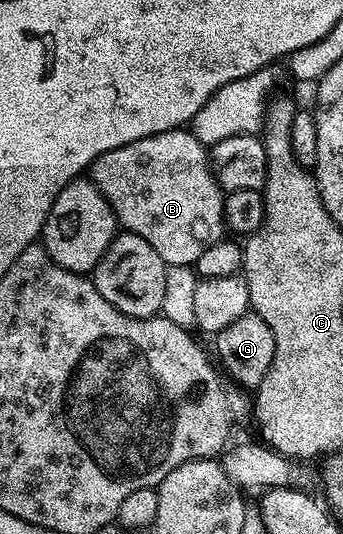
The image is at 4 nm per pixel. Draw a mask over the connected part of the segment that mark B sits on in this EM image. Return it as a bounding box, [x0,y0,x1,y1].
[88,128,226,266]

